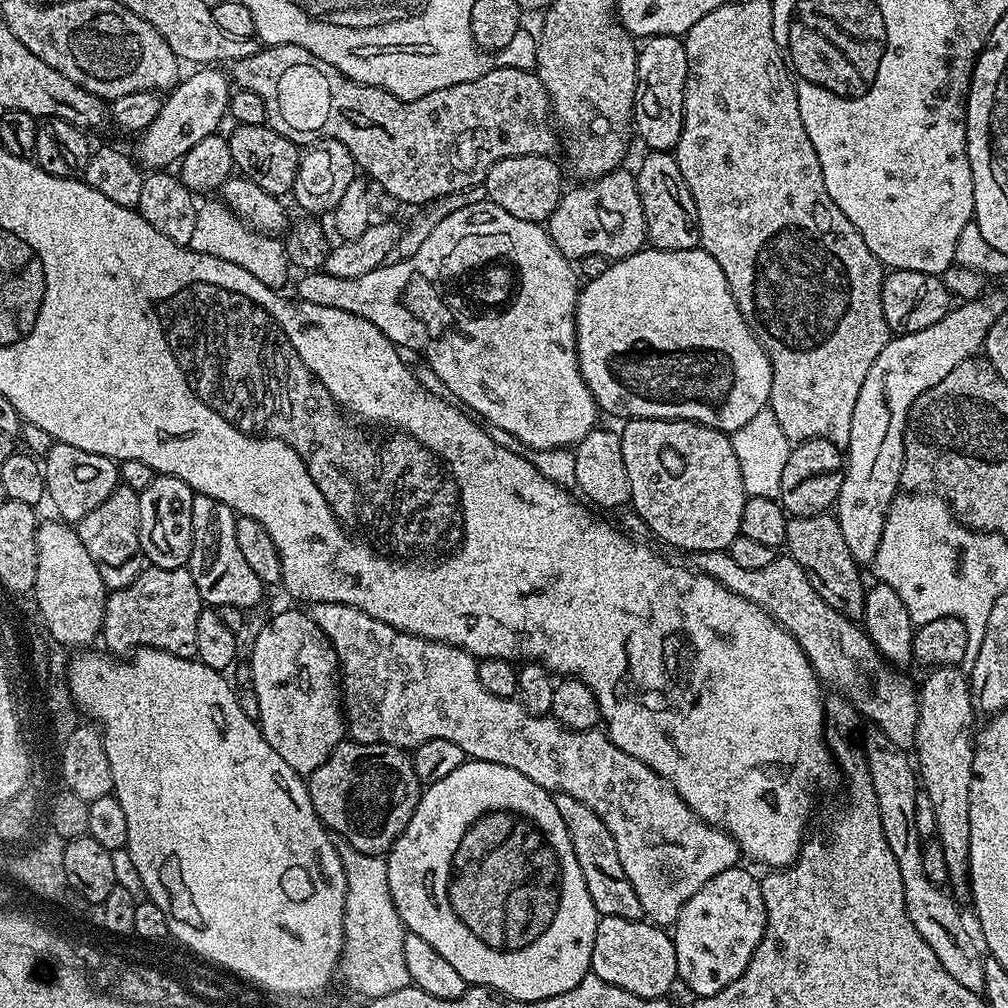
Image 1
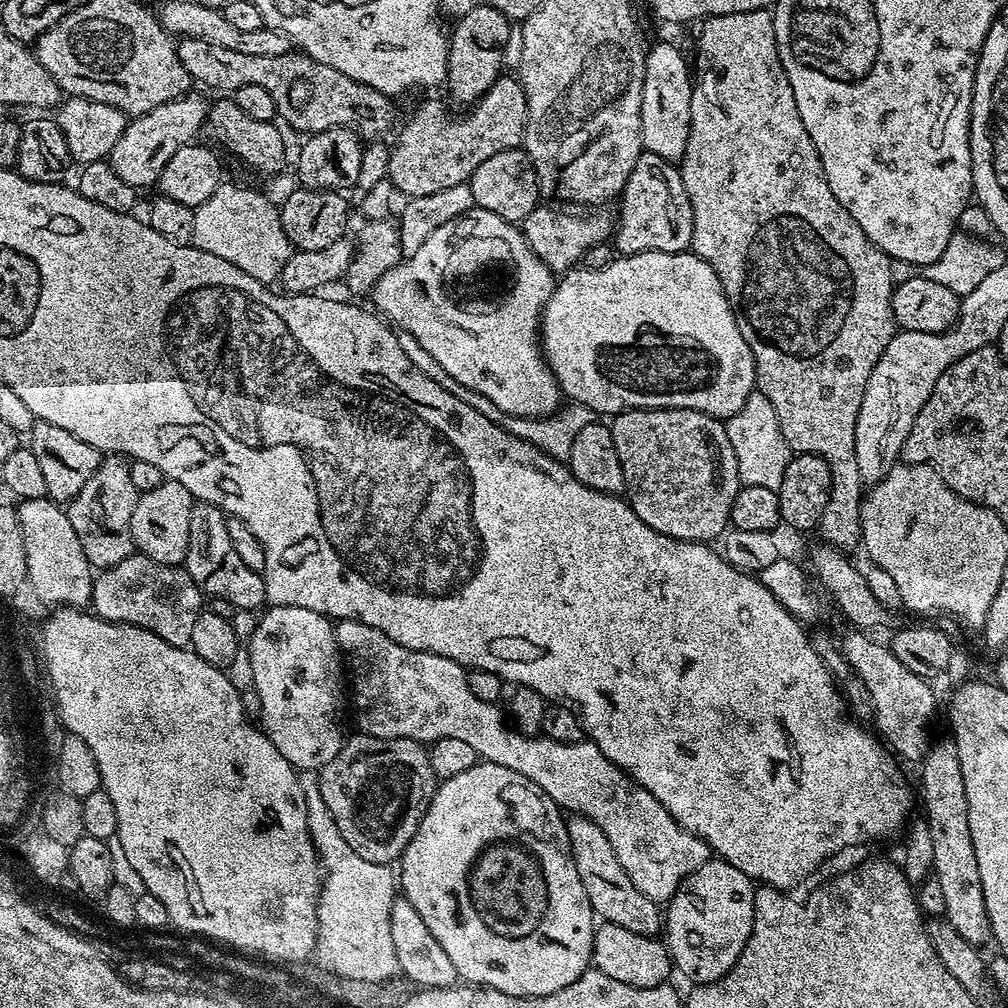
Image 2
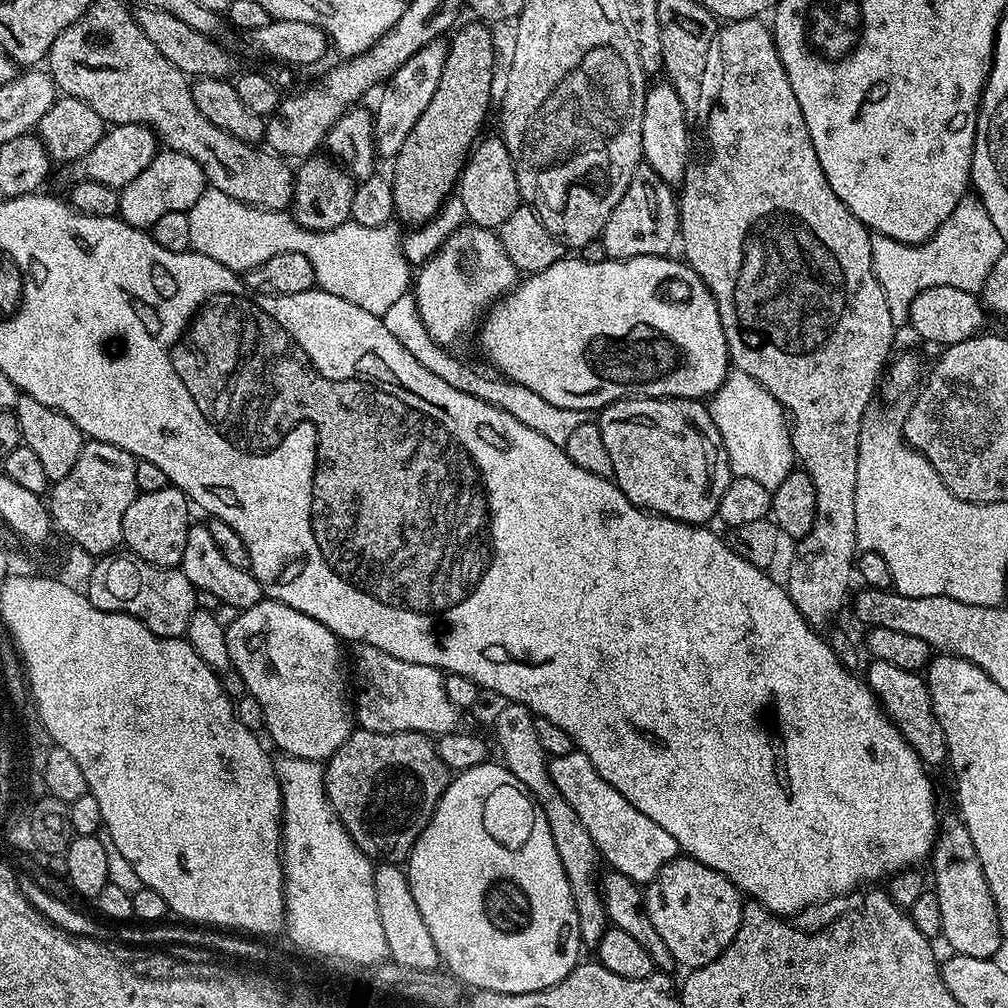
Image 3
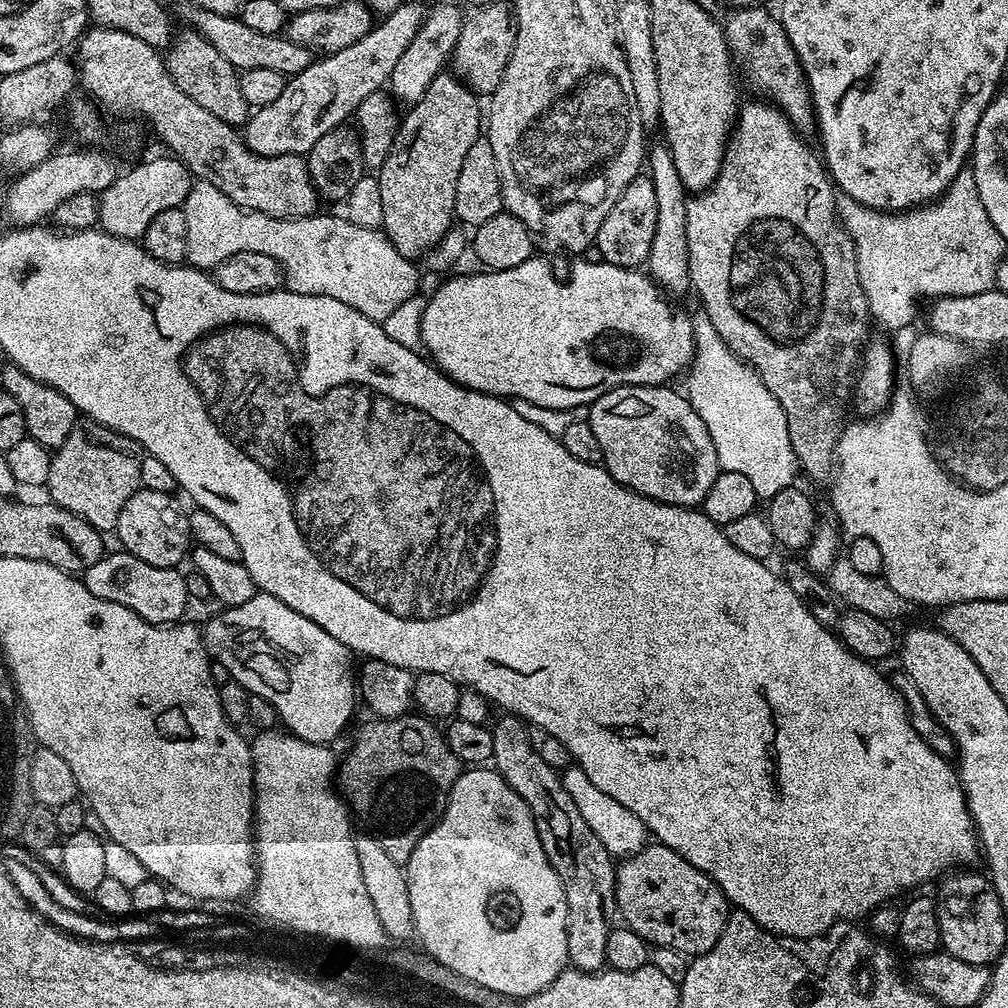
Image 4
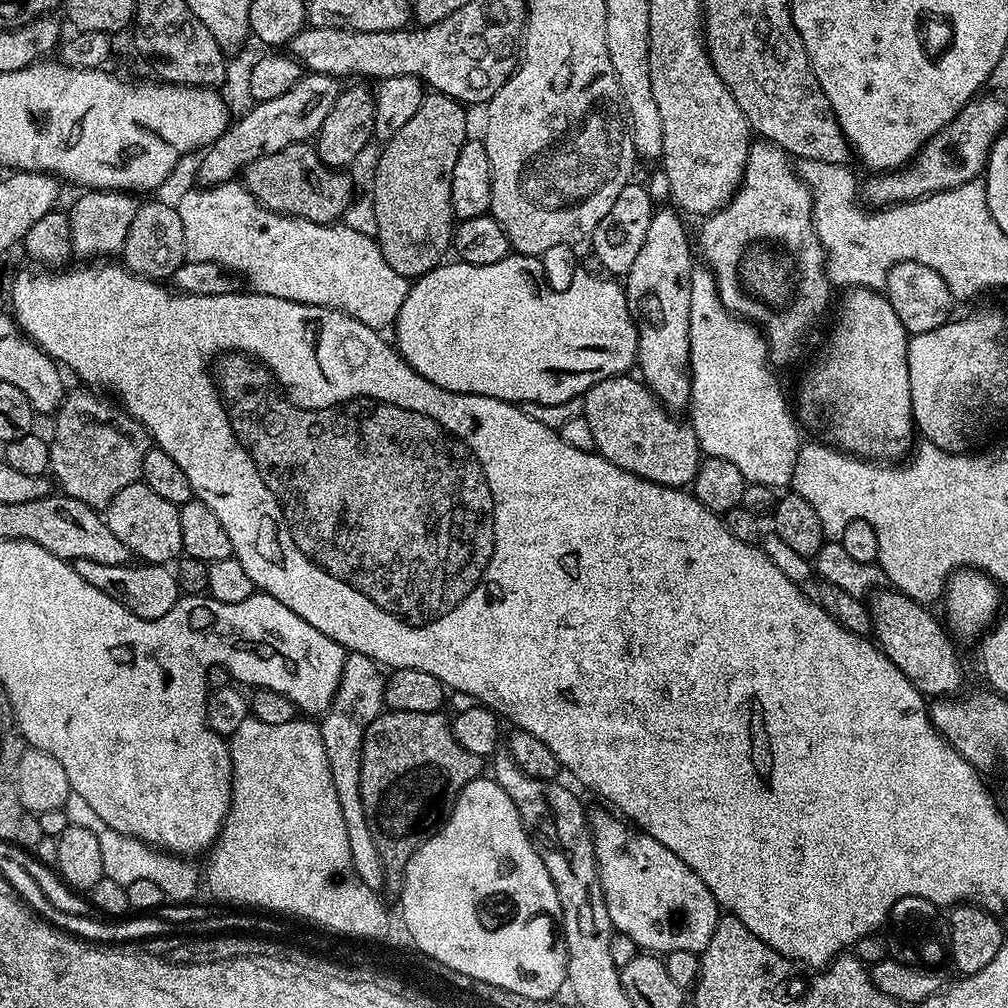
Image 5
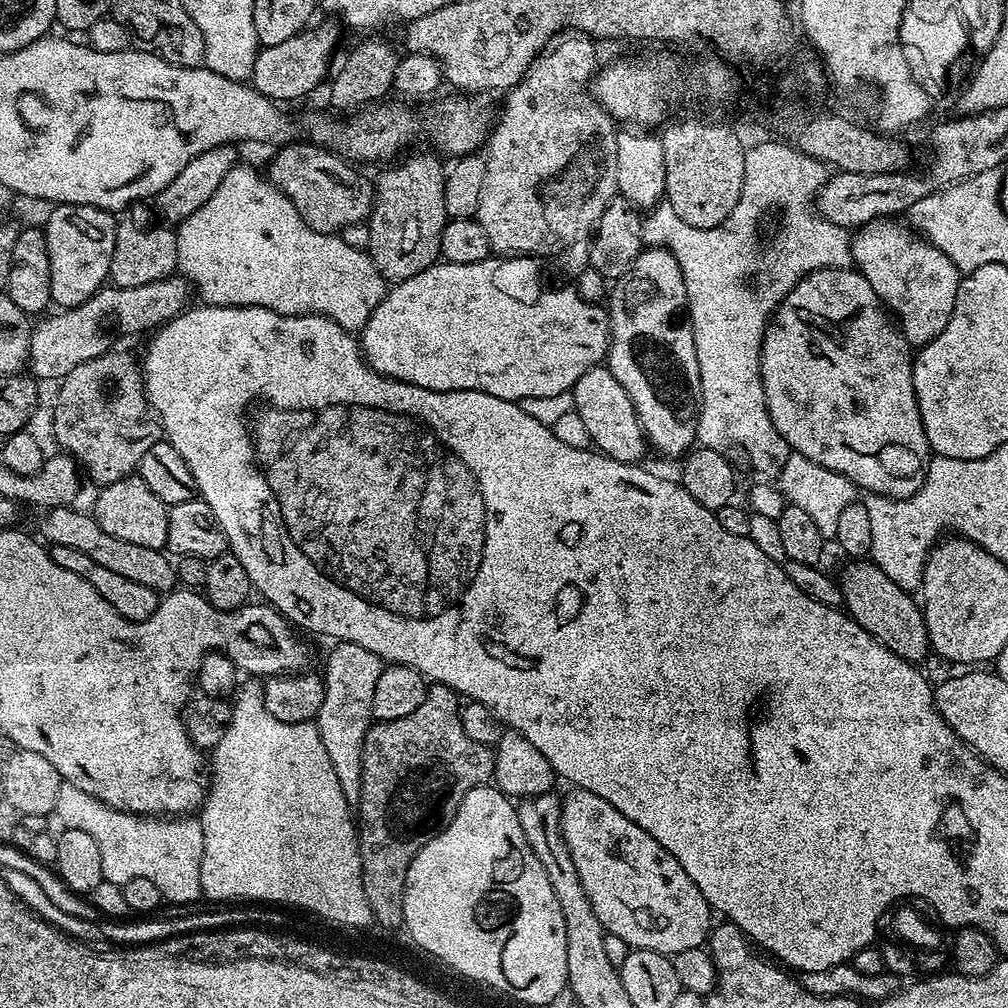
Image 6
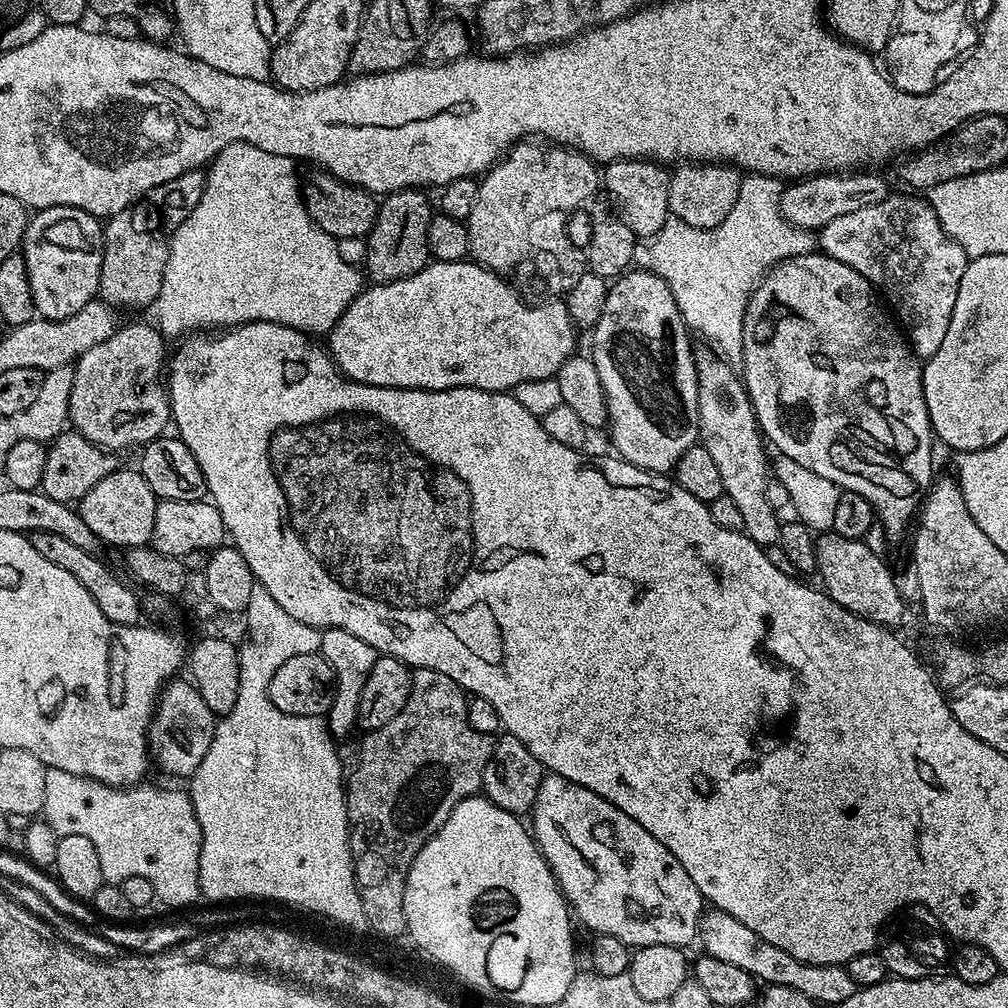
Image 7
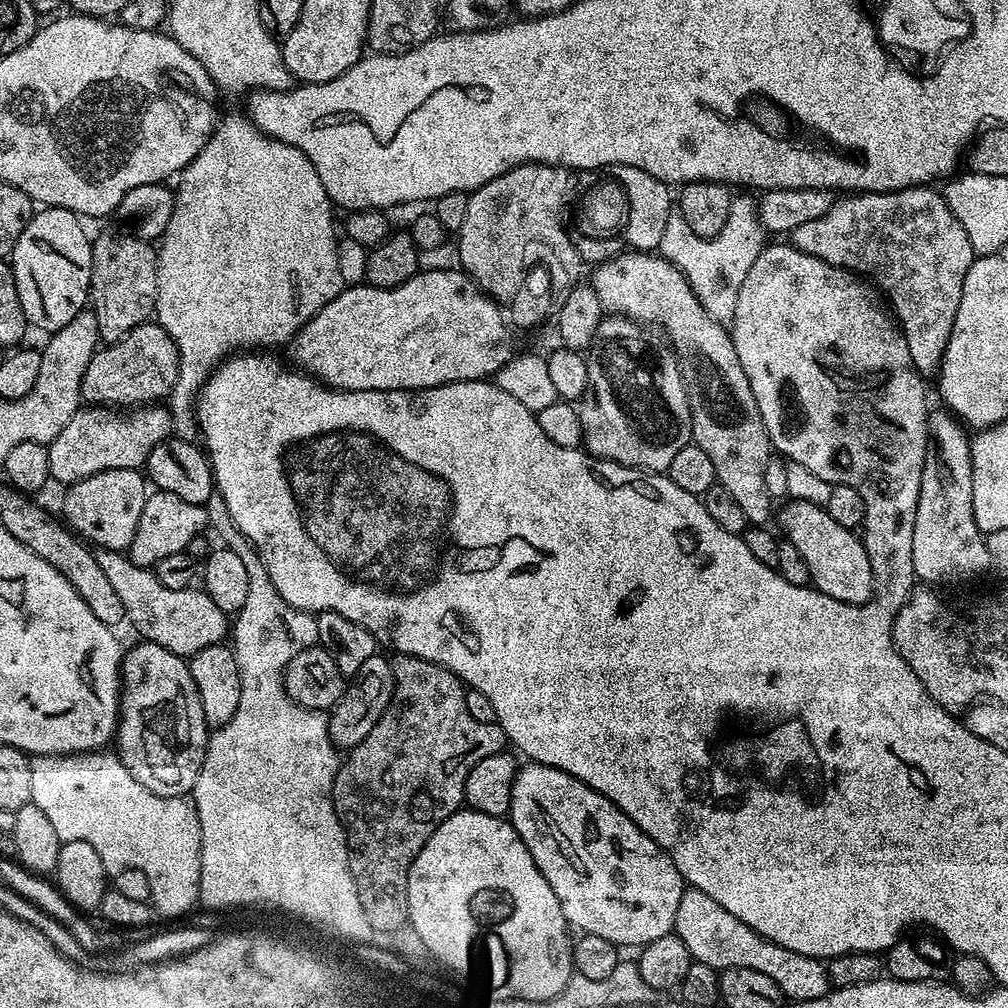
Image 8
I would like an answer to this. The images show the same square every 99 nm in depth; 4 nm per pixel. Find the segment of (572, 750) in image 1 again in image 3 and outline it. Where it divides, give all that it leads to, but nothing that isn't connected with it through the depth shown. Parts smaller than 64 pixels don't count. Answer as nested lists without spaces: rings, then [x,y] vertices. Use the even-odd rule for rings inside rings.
[[[357,643],[356,680],[354,676],[354,720],[365,732],[423,732],[424,735],[437,737],[443,732],[457,731],[461,713],[446,698],[444,685],[445,673],[434,666],[422,666],[418,662],[402,662],[378,646]],[[573,750],[570,754],[551,757],[548,761],[548,773],[558,786],[562,798],[574,806],[574,814],[582,818],[582,826],[586,826],[590,838],[594,838],[594,846],[600,851],[601,857],[605,861],[612,863],[611,867],[625,875],[633,883],[644,886],[648,881],[660,873],[662,868],[670,861],[677,859],[681,855],[678,842],[670,838],[667,830],[662,830],[654,818],[646,818],[642,810],[638,810],[582,754],[579,750]]]

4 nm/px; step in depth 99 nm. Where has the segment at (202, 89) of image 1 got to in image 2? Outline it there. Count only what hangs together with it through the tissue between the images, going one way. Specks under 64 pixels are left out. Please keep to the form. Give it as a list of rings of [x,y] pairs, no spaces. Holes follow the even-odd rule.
[[[189,94],[180,96],[176,100],[166,102],[162,106],[154,106],[154,110],[145,116],[129,119],[122,138],[114,145],[114,150],[108,155],[108,163],[112,165],[114,174],[130,182],[137,190],[144,190],[159,181],[162,170],[182,146],[193,143],[200,132],[200,127],[205,127],[208,118],[209,101],[200,96]]]

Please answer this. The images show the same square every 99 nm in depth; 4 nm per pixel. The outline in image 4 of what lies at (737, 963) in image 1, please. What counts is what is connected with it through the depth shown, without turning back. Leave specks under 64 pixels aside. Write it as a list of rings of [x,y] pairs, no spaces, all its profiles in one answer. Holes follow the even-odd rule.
[[[659,842],[649,843],[643,851],[627,857],[616,869],[616,907],[619,919],[657,948],[672,948],[688,958],[700,956],[724,933],[730,905],[718,885],[702,870],[690,866],[674,850]]]

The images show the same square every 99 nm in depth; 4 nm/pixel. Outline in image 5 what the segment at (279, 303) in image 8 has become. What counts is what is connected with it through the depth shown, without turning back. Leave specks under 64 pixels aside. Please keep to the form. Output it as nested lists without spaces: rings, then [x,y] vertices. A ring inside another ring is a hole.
[[[240,182],[214,184],[197,187],[197,192],[188,192],[174,206],[182,218],[182,230],[186,234],[186,256],[188,260],[205,260],[221,264],[237,277],[248,279],[247,287],[264,296],[286,298],[303,304],[326,306],[346,313],[350,318],[377,330],[391,325],[406,302],[410,287],[409,277],[398,274],[386,258],[382,258],[380,245],[371,236],[363,236],[350,230],[341,222],[315,224],[272,212],[261,204]]]

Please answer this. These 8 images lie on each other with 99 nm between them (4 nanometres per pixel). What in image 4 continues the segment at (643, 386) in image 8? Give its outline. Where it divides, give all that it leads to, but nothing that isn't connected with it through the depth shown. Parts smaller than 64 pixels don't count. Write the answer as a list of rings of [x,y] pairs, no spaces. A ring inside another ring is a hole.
[[[660,142],[647,149],[646,172],[654,182],[654,195],[658,198],[658,226],[654,228],[654,242],[646,261],[647,275],[651,276],[665,293],[688,292],[690,270],[688,269],[688,247],[686,246],[686,210],[689,197],[678,178],[678,169],[667,143]]]

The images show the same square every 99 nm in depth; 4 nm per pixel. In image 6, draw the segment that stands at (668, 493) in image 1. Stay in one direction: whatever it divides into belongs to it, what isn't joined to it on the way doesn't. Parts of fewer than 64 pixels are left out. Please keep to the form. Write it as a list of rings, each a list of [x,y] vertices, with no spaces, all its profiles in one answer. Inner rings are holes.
[[[597,366],[586,370],[586,374],[582,374],[582,378],[578,378],[578,382],[572,387],[571,393],[573,409],[583,419],[591,443],[599,451],[603,452],[605,456],[609,456],[611,460],[617,460],[623,464],[635,464],[643,461],[646,437],[638,414],[634,410],[634,402],[630,402],[630,394],[626,394],[626,390],[622,390],[622,382],[618,382],[618,378],[614,378],[614,374],[610,374],[607,366]]]

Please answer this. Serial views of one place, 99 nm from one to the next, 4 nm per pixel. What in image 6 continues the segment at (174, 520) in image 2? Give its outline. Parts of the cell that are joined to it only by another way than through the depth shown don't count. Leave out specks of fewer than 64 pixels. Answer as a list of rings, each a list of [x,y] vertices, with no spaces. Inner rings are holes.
[[[138,474],[122,478],[118,482],[110,482],[99,489],[96,496],[94,515],[98,526],[106,530],[106,534],[114,534],[114,538],[122,538],[122,542],[134,542],[137,546],[150,546],[161,550],[168,547],[168,509],[142,482]]]

